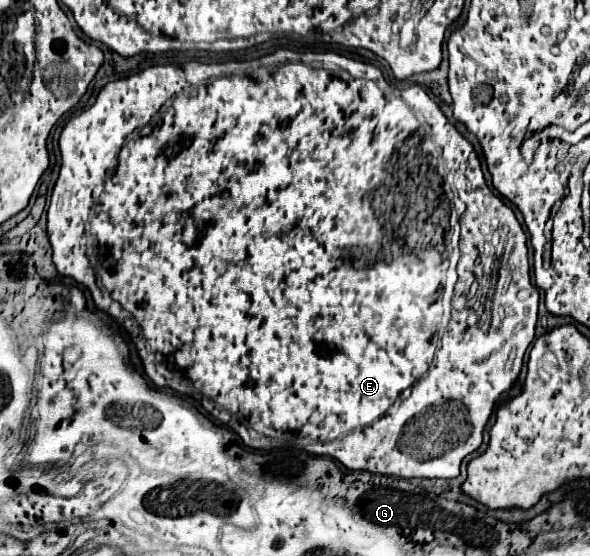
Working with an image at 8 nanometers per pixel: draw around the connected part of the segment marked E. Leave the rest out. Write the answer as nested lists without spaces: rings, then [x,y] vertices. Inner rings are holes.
[[[281,49],[281,51],[277,51],[277,53],[271,53],[271,54],[265,54],[265,55],[263,55],[263,56],[262,56],[262,57],[260,57],[260,58],[258,58],[258,59],[257,59],[257,61],[241,61],[241,63],[237,63],[237,60],[230,60],[230,61],[224,61],[224,62],[211,62],[211,63],[209,63],[209,65],[207,65],[207,63],[202,63],[202,62],[199,62],[199,61],[189,61],[189,63],[183,63],[183,65],[157,65],[157,67],[147,67],[147,69],[143,69],[143,71],[139,71],[139,73],[135,73],[135,75],[129,75],[129,77],[125,77],[125,79],[117,79],[117,81],[111,81],[111,83],[107,83],[107,85],[105,85],[105,87],[103,87],[103,89],[101,89],[101,91],[99,91],[99,95],[97,95],[97,101],[95,101],[95,103],[93,103],[93,107],[91,107],[91,109],[87,109],[87,111],[83,111],[83,113],[81,113],[81,115],[77,115],[77,117],[73,117],[73,119],[71,119],[71,121],[69,121],[69,123],[67,123],[67,125],[65,125],[65,127],[63,127],[63,131],[61,131],[61,137],[59,137],[59,151],[61,151],[61,169],[59,169],[59,177],[57,177],[57,183],[55,183],[55,187],[53,187],[53,193],[51,193],[51,205],[49,205],[49,211],[47,211],[47,237],[49,237],[49,243],[51,243],[51,249],[53,249],[53,265],[55,265],[55,267],[57,267],[57,271],[59,271],[59,275],[65,275],[65,277],[71,277],[71,279],[75,279],[75,281],[77,281],[77,283],[81,283],[81,285],[85,285],[85,287],[87,287],[87,289],[89,289],[89,291],[91,291],[91,297],[93,297],[93,301],[95,301],[95,303],[97,303],[97,307],[99,307],[99,309],[105,309],[105,313],[109,313],[109,315],[111,315],[111,317],[113,317],[113,319],[115,319],[115,321],[117,321],[117,323],[119,323],[119,325],[121,325],[121,327],[123,327],[123,329],[125,329],[125,331],[127,331],[127,335],[129,335],[129,339],[131,339],[131,341],[133,341],[133,345],[135,345],[135,349],[137,349],[137,345],[141,345],[141,343],[143,343],[143,337],[145,337],[145,339],[147,339],[147,345],[149,345],[149,349],[151,349],[151,355],[153,355],[153,359],[155,359],[155,361],[151,361],[151,363],[145,363],[145,349],[137,349],[137,355],[139,355],[139,357],[141,357],[141,363],[143,363],[143,369],[145,369],[145,373],[147,373],[147,377],[149,377],[149,379],[151,379],[151,381],[153,381],[153,385],[155,385],[155,387],[169,387],[169,389],[173,389],[173,391],[177,391],[177,393],[181,393],[181,395],[187,395],[187,397],[193,397],[193,399],[197,399],[197,401],[201,401],[201,393],[203,393],[203,409],[205,409],[205,411],[207,411],[207,413],[209,413],[209,415],[211,415],[211,417],[215,417],[215,419],[217,419],[217,421],[221,421],[221,423],[225,423],[225,425],[231,425],[231,429],[233,429],[233,431],[235,431],[235,433],[237,433],[237,435],[239,435],[239,437],[241,437],[241,439],[243,439],[243,443],[245,443],[245,445],[247,445],[247,447],[255,447],[255,449],[259,449],[259,447],[261,447],[261,443],[269,443],[269,445],[273,445],[273,447],[279,447],[279,445],[285,445],[285,443],[291,443],[291,441],[297,441],[297,439],[311,439],[311,441],[315,441],[315,443],[317,443],[317,445],[316,445],[316,446],[315,446],[315,447],[312,447],[312,446],[311,446],[311,447],[307,447],[307,451],[309,451],[309,453],[313,453],[313,455],[329,455],[329,457],[333,457],[333,459],[337,459],[337,461],[339,461],[339,463],[343,463],[343,465],[345,465],[345,467],[347,467],[347,469],[353,469],[353,471],[371,471],[371,473],[381,473],[381,475],[391,475],[391,477],[403,477],[403,479],[411,479],[411,477],[421,477],[421,479],[433,479],[433,477],[441,477],[441,479],[451,479],[451,477],[457,477],[457,475],[459,475],[459,465],[461,465],[461,461],[463,461],[463,459],[465,459],[465,457],[467,457],[467,455],[469,455],[469,453],[473,453],[473,451],[475,451],[475,449],[479,449],[479,445],[481,445],[481,443],[483,443],[483,429],[485,429],[485,423],[487,423],[487,419],[489,419],[489,415],[491,415],[491,411],[493,411],[493,407],[495,407],[495,403],[497,403],[497,399],[499,399],[499,397],[501,397],[501,395],[503,395],[503,391],[507,391],[507,389],[509,389],[509,387],[511,387],[511,385],[513,385],[513,383],[515,383],[515,379],[517,379],[517,375],[519,375],[519,371],[521,371],[521,363],[523,363],[523,355],[525,355],[525,351],[527,351],[527,347],[529,347],[529,345],[531,345],[531,341],[533,341],[533,337],[535,337],[535,323],[537,323],[537,305],[539,305],[539,291],[537,291],[537,287],[535,287],[535,285],[533,285],[533,283],[531,283],[531,277],[529,277],[529,257],[527,257],[527,247],[525,247],[525,233],[523,233],[523,229],[521,229],[521,225],[519,225],[519,221],[517,221],[517,219],[515,219],[515,215],[513,215],[513,211],[511,211],[511,209],[509,209],[509,207],[507,207],[507,205],[505,205],[505,203],[503,203],[503,201],[501,201],[501,199],[499,199],[499,197],[497,197],[497,195],[493,195],[493,193],[491,193],[491,191],[489,191],[489,187],[487,187],[487,185],[485,185],[485,179],[483,179],[483,171],[481,171],[481,161],[479,161],[479,157],[477,157],[477,153],[475,153],[475,149],[473,149],[473,145],[471,145],[471,143],[469,143],[469,141],[467,141],[467,139],[465,139],[465,137],[463,137],[463,135],[461,135],[461,133],[459,133],[459,131],[457,131],[457,129],[455,129],[455,125],[453,125],[453,123],[449,123],[449,121],[447,121],[447,117],[445,117],[445,115],[443,115],[443,111],[441,111],[441,109],[439,109],[439,105],[437,105],[437,103],[435,103],[435,101],[433,101],[433,99],[431,99],[431,97],[429,97],[429,95],[427,95],[427,93],[425,93],[425,91],[423,91],[423,89],[421,89],[421,87],[419,87],[419,85],[413,85],[413,87],[409,87],[409,89],[401,89],[401,91],[399,91],[399,89],[395,89],[395,87],[394,87],[394,86],[393,86],[393,87],[392,87],[392,85],[391,85],[391,84],[390,84],[390,83],[389,83],[389,82],[388,82],[388,81],[387,81],[387,80],[386,80],[386,79],[385,79],[385,78],[384,78],[384,76],[383,76],[383,74],[382,74],[382,72],[381,72],[381,70],[380,70],[380,69],[379,69],[379,68],[378,68],[378,67],[376,67],[376,66],[374,66],[374,65],[372,65],[372,64],[370,64],[370,63],[366,63],[366,62],[362,62],[362,61],[359,61],[359,60],[352,60],[352,59],[350,59],[350,58],[347,58],[347,57],[344,57],[344,56],[340,56],[340,55],[337,55],[337,54],[335,54],[335,53],[332,53],[332,52],[326,52],[326,53],[325,53],[325,59],[324,59],[324,61],[323,61],[323,62],[322,62],[322,67],[321,67],[321,65],[311,65],[311,63],[309,63],[309,61],[303,61],[303,59],[291,59],[291,57],[289,57],[289,53],[287,53],[287,51],[283,51],[283,49]],[[445,163],[447,163],[447,165],[449,165],[449,171],[451,171],[451,173],[453,173],[453,177],[455,177],[455,187],[457,187],[457,193],[459,193],[459,197],[461,197],[461,201],[465,201],[465,203],[467,203],[467,211],[465,211],[465,212],[464,212],[464,213],[463,213],[463,214],[462,214],[462,216],[461,216],[461,218],[460,218],[460,227],[461,227],[461,231],[460,231],[460,245],[459,245],[459,246],[460,246],[460,252],[461,252],[461,257],[460,257],[460,260],[459,260],[459,263],[458,263],[458,265],[457,265],[457,274],[458,274],[458,280],[457,280],[457,283],[456,283],[456,285],[455,285],[455,286],[452,286],[452,285],[450,285],[450,284],[449,284],[449,281],[448,281],[448,278],[447,278],[447,283],[445,283],[445,289],[443,289],[443,279],[445,279],[445,277],[447,277],[447,272],[448,272],[448,269],[449,269],[449,266],[450,266],[450,255],[449,255],[449,253],[450,253],[450,248],[451,248],[451,249],[453,249],[453,248],[452,248],[452,246],[449,246],[449,245],[451,245],[451,225],[449,225],[449,219],[451,219],[451,209],[453,209],[453,203],[451,203],[451,197],[453,197],[453,195],[455,195],[455,189],[453,189],[453,177],[449,177],[449,171],[447,171],[447,167],[445,167]],[[97,181],[99,181],[99,185],[101,185],[101,191],[99,191],[99,195],[97,195],[97,197],[93,197],[93,205],[91,205],[91,213],[95,213],[95,215],[93,215],[93,217],[91,217],[91,223],[89,223],[89,221],[87,221],[87,219],[89,219],[89,189],[93,189],[93,185],[95,185],[95,183],[97,183]],[[101,193],[103,193],[103,205],[101,205],[101,203],[97,203],[97,199],[99,199],[99,197],[101,197]],[[85,235],[87,235],[87,239],[91,239],[91,259],[89,259],[89,257],[87,257],[87,249],[89,249],[89,245],[87,245],[87,243],[89,243],[89,241],[87,241],[87,239],[85,239]],[[476,261],[481,261],[481,263],[477,263],[477,265],[481,265],[481,267],[479,267],[479,269],[481,269],[481,271],[479,271],[479,275],[477,275],[477,273],[474,273],[474,267],[475,267],[475,266],[476,266]],[[413,273],[417,273],[417,277],[421,277],[421,281],[417,281],[417,293],[413,293]],[[97,279],[99,279],[99,281],[101,281],[101,285],[103,285],[103,287],[105,287],[105,289],[107,289],[107,291],[109,291],[109,293],[101,293],[101,289],[97,289]],[[472,283],[473,283],[473,285],[477,285],[477,301],[465,301],[465,297],[467,297],[467,295],[468,295],[468,293],[469,293],[469,291],[475,291],[475,289],[470,289],[470,287],[471,287],[471,285],[472,285]],[[456,299],[457,299],[457,301],[461,301],[461,303],[465,303],[465,307],[456,307],[456,306],[453,306],[453,304],[452,304],[452,300],[454,300],[454,301],[456,301]],[[448,307],[449,307],[449,308],[451,308],[451,318],[450,318],[450,320],[449,320],[449,325],[447,325],[447,329],[445,329],[445,337],[444,337],[444,335],[443,335],[443,336],[442,336],[442,337],[441,337],[441,338],[439,338],[439,337],[438,337],[438,336],[437,336],[437,332],[438,332],[438,331],[440,331],[440,327],[441,327],[441,321],[443,321],[443,316],[444,316],[444,314],[443,314],[443,313],[444,313],[444,312],[445,312],[445,310],[446,310],[446,309],[447,309],[447,308],[448,308]]]

